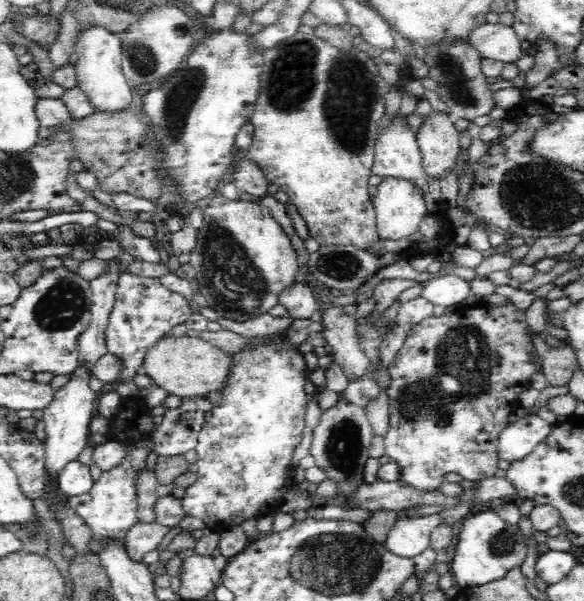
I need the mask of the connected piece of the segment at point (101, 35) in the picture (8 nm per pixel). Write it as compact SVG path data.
M93 26L89 30L82 32L78 42L75 43L74 52L77 53L77 61L74 63L76 74L76 86L83 92L84 98L92 105L93 111L97 115L103 113L105 115L118 115L119 112L129 112L132 101L131 87L127 82L127 77L123 76L123 69L120 66L120 60L123 56L123 43L119 38L119 34L110 33L103 30L103 27Z

